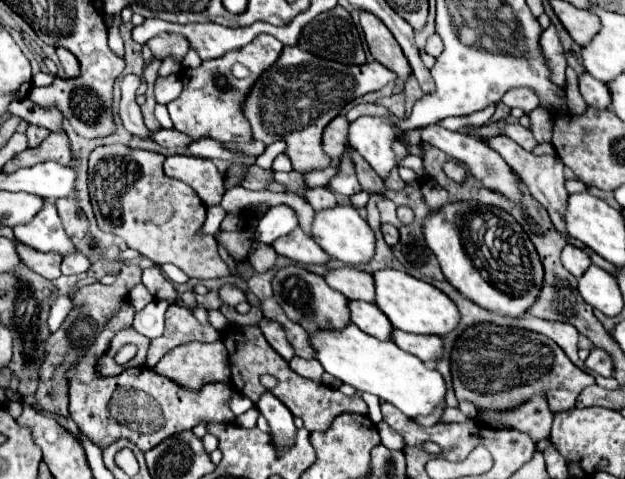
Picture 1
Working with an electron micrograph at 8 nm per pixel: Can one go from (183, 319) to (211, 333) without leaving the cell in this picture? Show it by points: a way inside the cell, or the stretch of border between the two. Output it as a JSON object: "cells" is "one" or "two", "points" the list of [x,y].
{"cells":"one","points":[[203,328]]}

